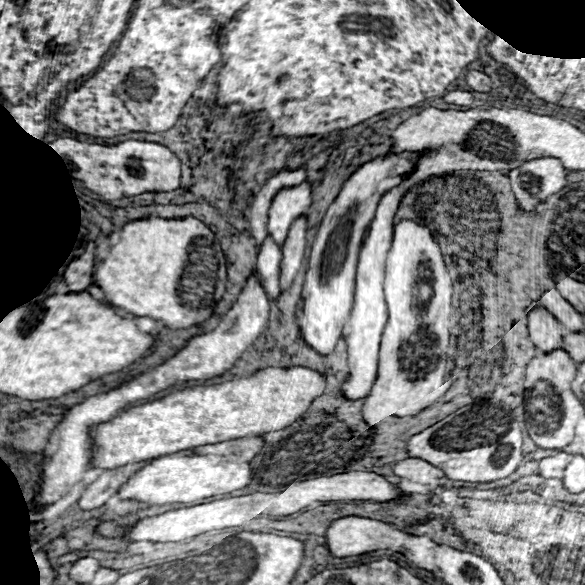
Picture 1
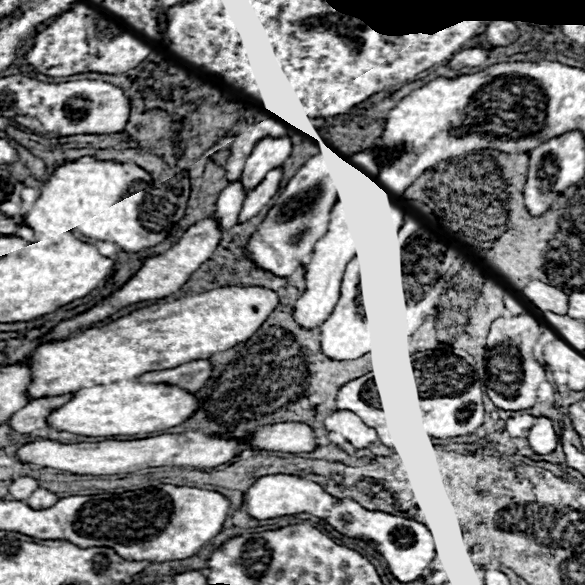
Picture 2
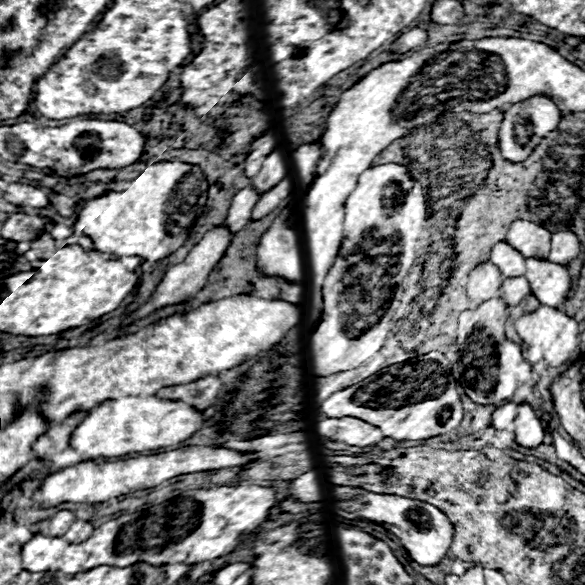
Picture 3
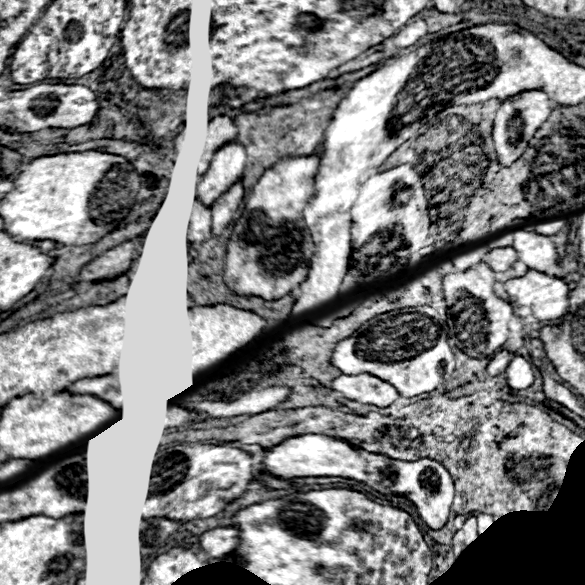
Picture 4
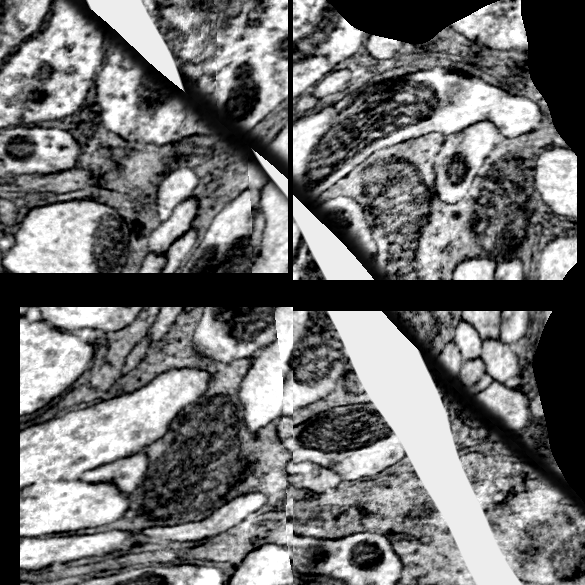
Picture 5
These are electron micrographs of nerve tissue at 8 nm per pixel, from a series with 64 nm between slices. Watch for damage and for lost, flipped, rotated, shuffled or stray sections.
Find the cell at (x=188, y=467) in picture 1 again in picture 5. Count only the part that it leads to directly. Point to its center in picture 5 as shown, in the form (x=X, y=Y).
(x=38, y=510)

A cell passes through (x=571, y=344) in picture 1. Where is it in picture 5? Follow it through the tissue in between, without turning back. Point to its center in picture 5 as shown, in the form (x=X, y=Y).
(x=469, y=374)

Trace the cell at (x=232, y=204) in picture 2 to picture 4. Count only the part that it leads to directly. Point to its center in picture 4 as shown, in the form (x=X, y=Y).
(x=199, y=223)

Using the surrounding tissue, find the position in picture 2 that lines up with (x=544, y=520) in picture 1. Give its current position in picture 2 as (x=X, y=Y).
(x=509, y=475)

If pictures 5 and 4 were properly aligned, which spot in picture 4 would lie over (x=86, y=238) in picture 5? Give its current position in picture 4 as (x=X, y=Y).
(x=88, y=188)

